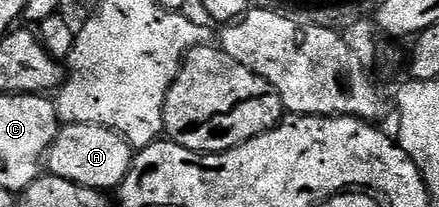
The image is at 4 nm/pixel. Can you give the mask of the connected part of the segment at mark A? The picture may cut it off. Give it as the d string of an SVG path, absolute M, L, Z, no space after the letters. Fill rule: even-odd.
M66 124L48 151L47 169L52 176L74 181L83 187L113 191L128 176L134 156L134 146L114 129L102 125Z

